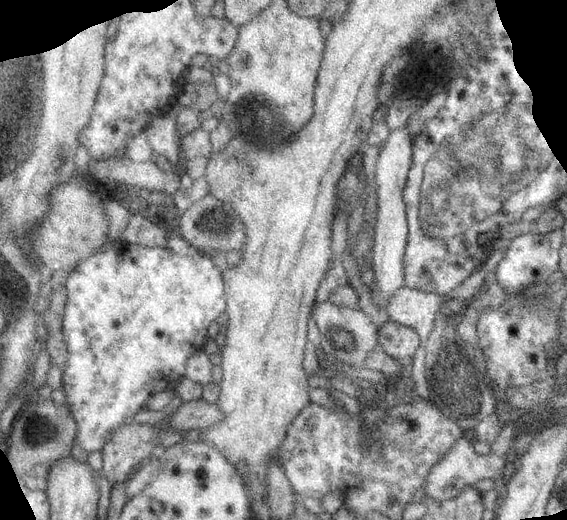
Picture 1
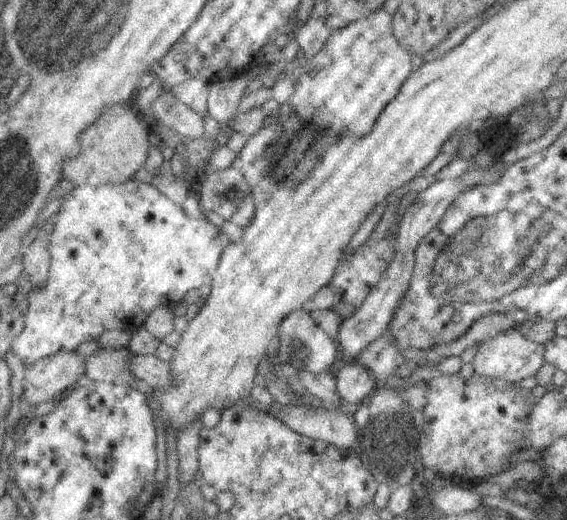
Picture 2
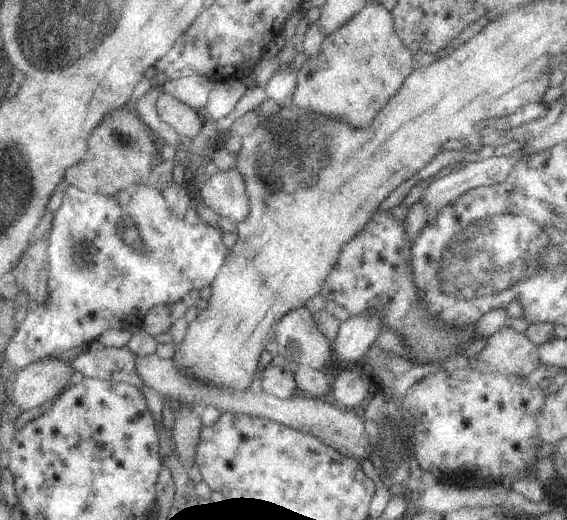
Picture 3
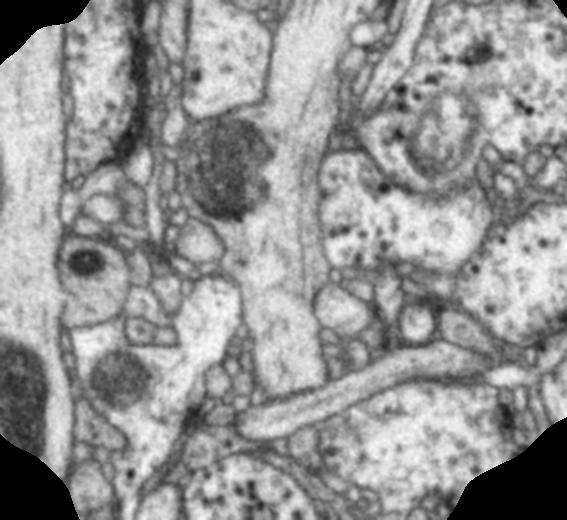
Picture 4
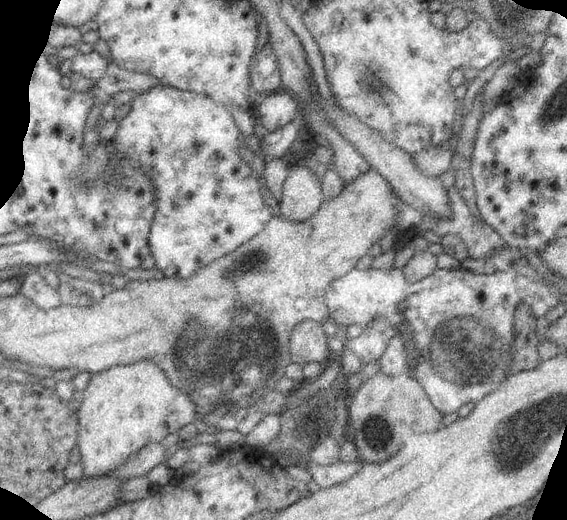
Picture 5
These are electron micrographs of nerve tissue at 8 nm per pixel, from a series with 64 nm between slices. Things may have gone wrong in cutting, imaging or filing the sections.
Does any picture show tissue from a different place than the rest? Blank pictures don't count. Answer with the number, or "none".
none

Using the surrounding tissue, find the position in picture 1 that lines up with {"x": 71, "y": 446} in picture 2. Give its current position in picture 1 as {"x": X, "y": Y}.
{"x": 164, "y": 516}

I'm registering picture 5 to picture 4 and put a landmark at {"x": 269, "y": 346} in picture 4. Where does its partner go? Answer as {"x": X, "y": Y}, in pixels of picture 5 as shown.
{"x": 367, "y": 233}

